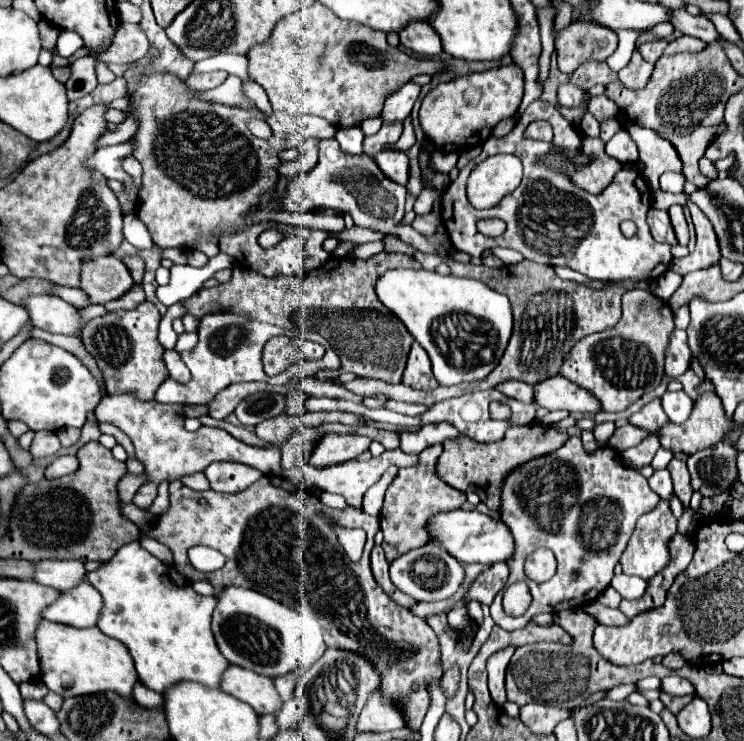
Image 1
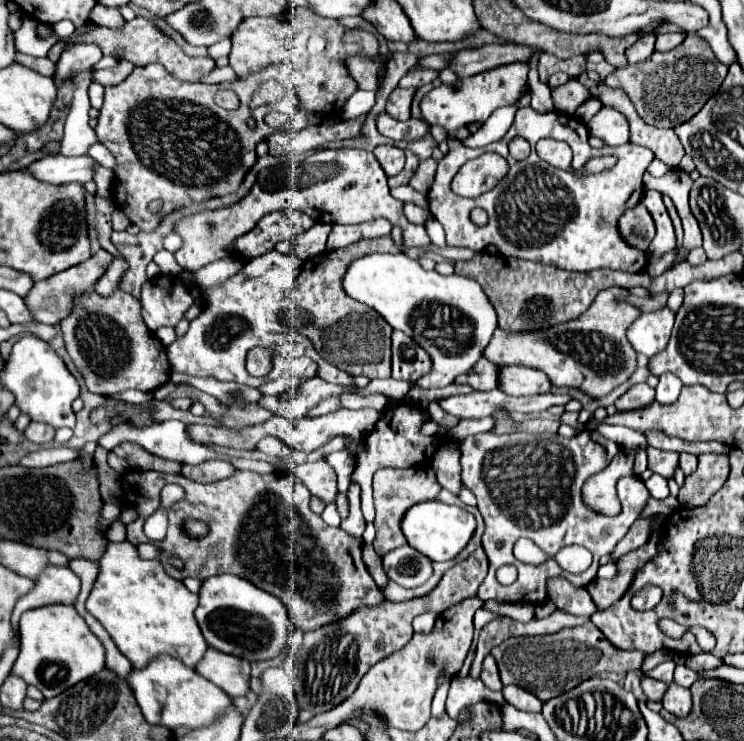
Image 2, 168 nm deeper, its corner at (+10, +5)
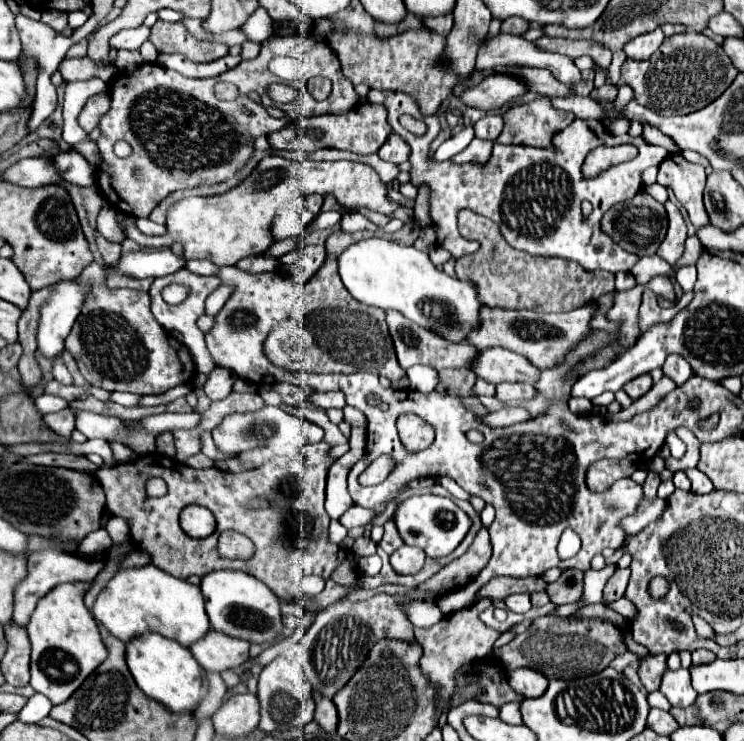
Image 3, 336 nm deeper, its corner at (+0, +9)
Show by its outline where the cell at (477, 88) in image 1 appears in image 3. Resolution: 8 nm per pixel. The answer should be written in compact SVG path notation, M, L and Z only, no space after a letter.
M490 73L476 87L468 87L462 93L462 101L470 107L488 111L488 109L500 109L508 101L512 101L514 97L524 95L524 93L528 93L528 89L520 79L516 79L512 75Z

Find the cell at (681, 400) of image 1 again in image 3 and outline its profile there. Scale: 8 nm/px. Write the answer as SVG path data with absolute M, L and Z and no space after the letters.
M668 355L662 371L668 377L672 377L676 385L682 385L684 381L688 381L692 377L692 367L686 359L682 359L682 355Z

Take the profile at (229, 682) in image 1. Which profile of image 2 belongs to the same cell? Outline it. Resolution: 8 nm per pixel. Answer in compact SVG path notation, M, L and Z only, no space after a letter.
M210 647L204 659L196 665L196 671L232 699L244 697L250 691L250 663L236 659L234 655L224 655Z

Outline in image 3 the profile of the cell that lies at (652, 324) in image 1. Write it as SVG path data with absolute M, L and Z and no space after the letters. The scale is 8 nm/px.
M482 305L480 307L480 319L478 327L470 331L466 337L468 343L472 343L478 349L488 347L504 347L514 353L524 355L534 367L554 367L558 365L570 347L574 347L584 335L590 333L590 319L592 319L594 307L584 305L568 313L538 313L538 311L512 311L512 309L492 309Z

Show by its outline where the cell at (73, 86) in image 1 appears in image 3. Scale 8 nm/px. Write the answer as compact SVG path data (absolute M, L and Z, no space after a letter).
M140 25L134 29L122 29L120 33L116 33L110 39L110 47L114 49L140 49L142 43L148 39L150 35L150 27Z

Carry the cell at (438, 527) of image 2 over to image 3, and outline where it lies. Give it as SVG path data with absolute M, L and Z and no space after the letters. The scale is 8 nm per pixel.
M416 495L400 501L394 511L394 523L402 541L406 545L416 545L424 549L428 557L450 555L470 529L468 515L452 499L436 497L436 495Z

